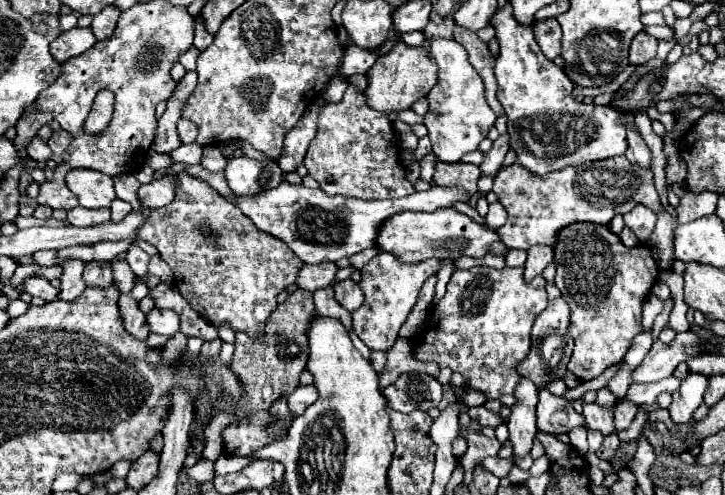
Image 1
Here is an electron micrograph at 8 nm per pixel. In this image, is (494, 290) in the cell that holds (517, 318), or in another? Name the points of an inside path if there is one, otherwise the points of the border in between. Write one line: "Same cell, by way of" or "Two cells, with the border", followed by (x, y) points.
Same cell, by way of (502, 305)

